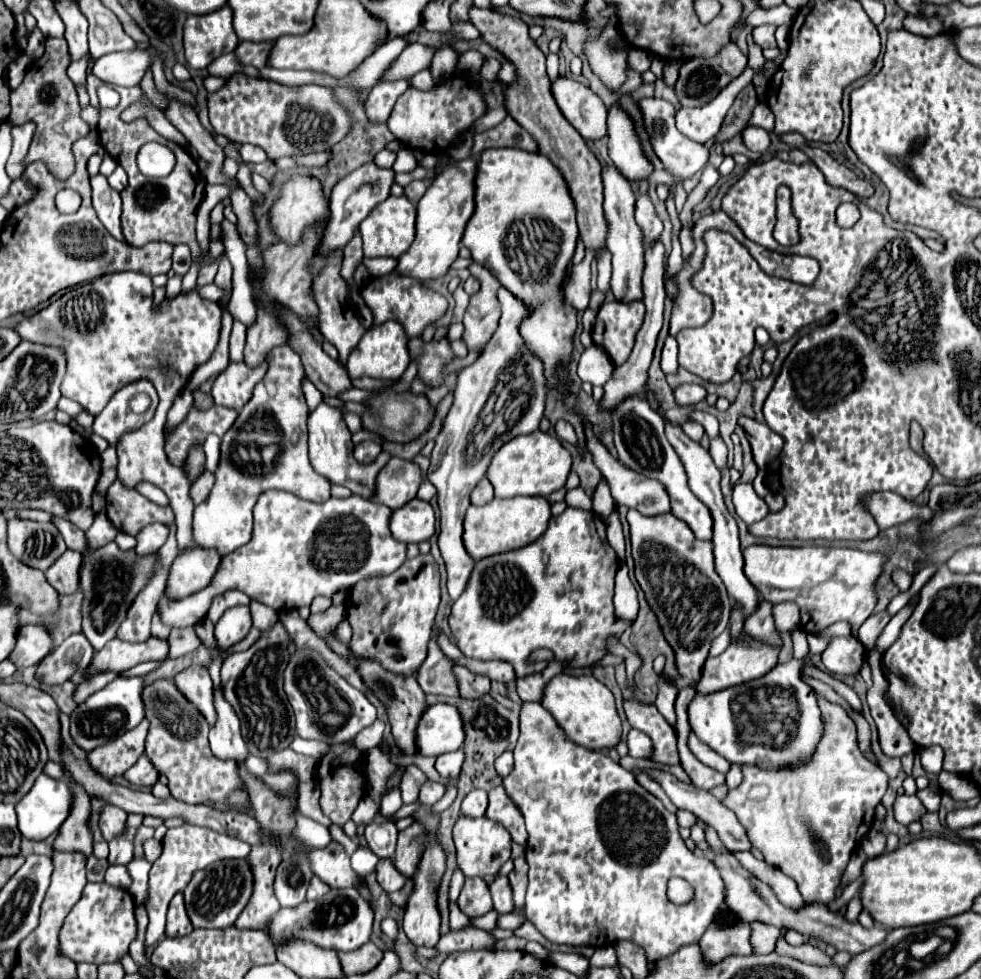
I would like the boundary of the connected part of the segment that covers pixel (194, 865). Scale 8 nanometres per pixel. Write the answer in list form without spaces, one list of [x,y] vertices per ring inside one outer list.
[[[183,824],[179,828],[169,828],[165,832],[163,838],[163,854],[153,862],[151,872],[149,872],[149,900],[145,902],[147,914],[149,914],[149,928],[147,928],[147,942],[145,946],[151,948],[165,932],[165,914],[167,914],[167,906],[169,900],[183,890],[189,880],[191,874],[199,868],[209,866],[215,860],[225,860],[225,858],[247,858],[249,854],[249,844],[245,844],[243,840],[231,838],[231,836],[221,836],[209,828],[197,828],[191,824]]]

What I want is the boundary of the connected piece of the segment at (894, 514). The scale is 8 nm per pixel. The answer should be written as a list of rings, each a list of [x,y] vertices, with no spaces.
[[[875,492],[867,498],[867,508],[875,516],[881,530],[887,530],[891,526],[903,524],[905,520],[931,519],[931,509],[926,506],[919,506],[917,502],[905,500],[903,496],[897,496],[893,492]]]

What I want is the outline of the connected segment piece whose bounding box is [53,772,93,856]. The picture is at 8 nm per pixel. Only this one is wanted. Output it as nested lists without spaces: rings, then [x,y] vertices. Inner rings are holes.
[[[65,772],[65,782],[69,784],[69,792],[73,792],[73,808],[65,820],[65,824],[59,828],[59,834],[53,843],[55,850],[77,850],[87,856],[91,856],[93,846],[93,834],[89,830],[89,818],[91,818],[91,796]]]

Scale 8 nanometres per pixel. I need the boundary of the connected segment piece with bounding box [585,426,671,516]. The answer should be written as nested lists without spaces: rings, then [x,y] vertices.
[[[585,426],[585,432],[587,432],[587,444],[589,444],[589,450],[593,454],[593,460],[595,460],[597,468],[601,470],[603,478],[609,482],[611,496],[613,496],[613,500],[617,504],[623,504],[627,508],[635,508],[635,510],[639,510],[645,516],[655,516],[655,514],[667,514],[667,512],[671,512],[671,500],[669,500],[669,494],[665,492],[665,486],[661,482],[651,480],[647,476],[641,476],[641,474],[633,472],[631,468],[625,468],[617,458],[613,458],[605,450],[605,446],[593,436],[593,432],[591,432],[589,426]]]

